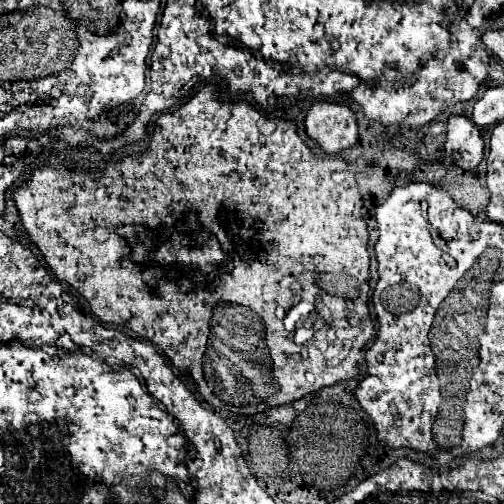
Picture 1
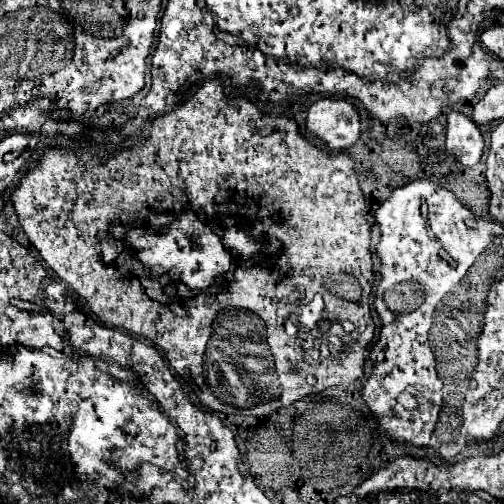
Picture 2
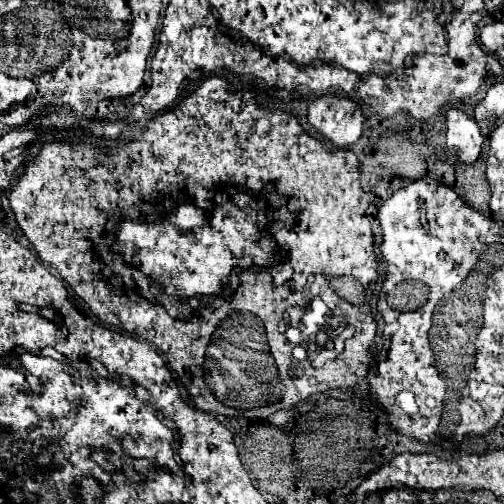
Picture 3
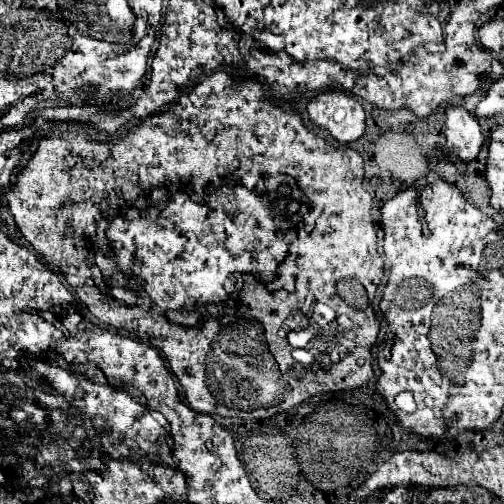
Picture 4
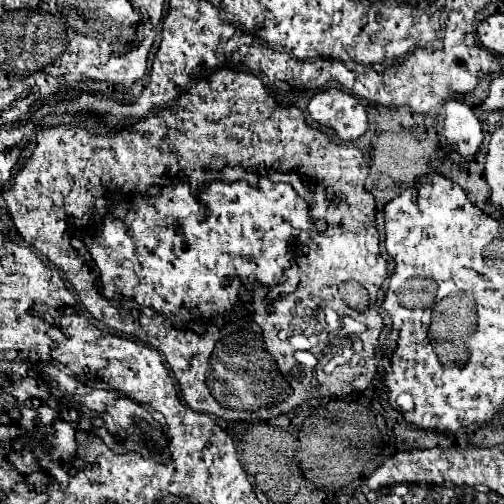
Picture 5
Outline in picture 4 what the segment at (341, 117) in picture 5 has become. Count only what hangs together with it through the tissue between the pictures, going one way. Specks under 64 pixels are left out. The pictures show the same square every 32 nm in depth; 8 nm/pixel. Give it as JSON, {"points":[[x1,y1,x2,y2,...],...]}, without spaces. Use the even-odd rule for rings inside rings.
{"points":[[322,92,308,104,314,124,324,126,340,144,358,140,366,130,366,114,356,96,344,92]]}

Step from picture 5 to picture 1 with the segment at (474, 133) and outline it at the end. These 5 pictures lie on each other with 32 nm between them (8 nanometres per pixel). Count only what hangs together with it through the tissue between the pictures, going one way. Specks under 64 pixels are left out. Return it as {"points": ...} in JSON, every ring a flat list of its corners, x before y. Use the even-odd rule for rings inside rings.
{"points":[[450,116,446,132,446,154,464,170,474,170,484,156,484,140,478,126,466,116]]}

